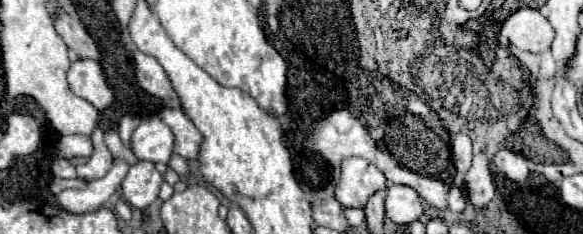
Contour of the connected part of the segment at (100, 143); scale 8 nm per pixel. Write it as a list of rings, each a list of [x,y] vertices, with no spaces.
[[[100,128],[94,130],[92,134],[92,142],[94,142],[94,154],[88,158],[86,164],[78,164],[76,166],[76,172],[80,178],[84,178],[86,182],[88,180],[96,180],[96,178],[102,178],[110,166],[112,166],[112,154],[110,150],[106,148],[104,144],[104,132]]]

